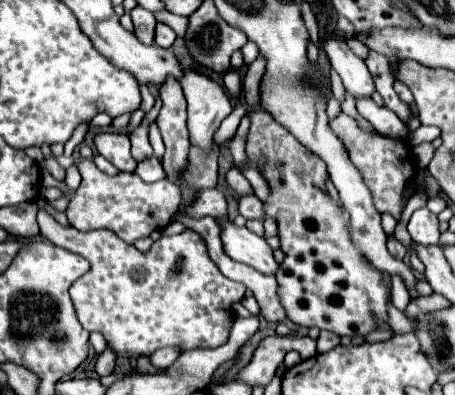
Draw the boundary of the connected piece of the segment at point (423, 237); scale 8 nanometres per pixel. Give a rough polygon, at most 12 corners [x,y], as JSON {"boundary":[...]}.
{"boundary":[[413,212],[409,234],[419,244],[439,244],[437,216]]}

